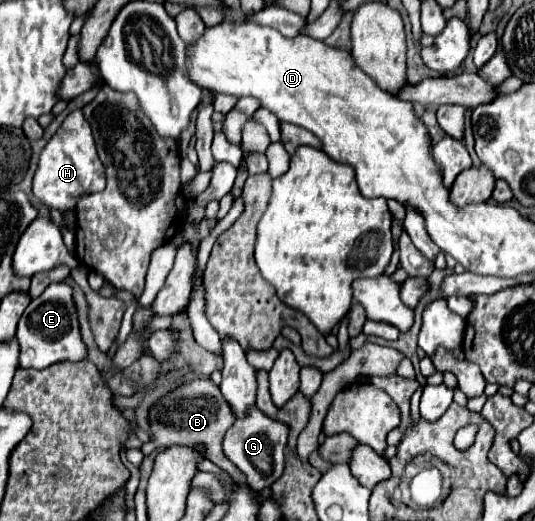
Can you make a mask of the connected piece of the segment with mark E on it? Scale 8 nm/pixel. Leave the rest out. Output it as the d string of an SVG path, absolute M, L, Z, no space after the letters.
M65 282L51 284L45 294L39 298L33 298L27 310L23 312L19 326L17 326L17 342L19 342L19 362L23 368L47 368L55 362L77 362L83 360L87 354L87 348L79 334L79 322L77 312L73 304L73 290Z

